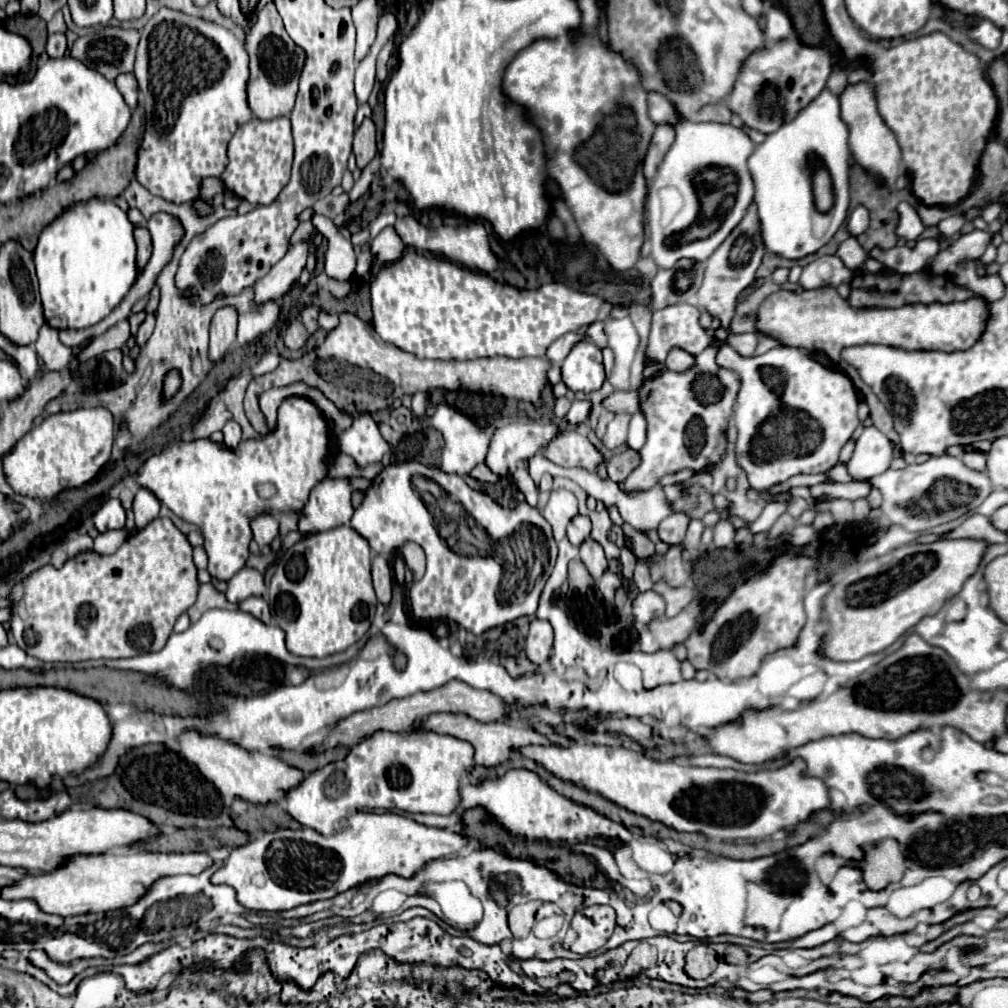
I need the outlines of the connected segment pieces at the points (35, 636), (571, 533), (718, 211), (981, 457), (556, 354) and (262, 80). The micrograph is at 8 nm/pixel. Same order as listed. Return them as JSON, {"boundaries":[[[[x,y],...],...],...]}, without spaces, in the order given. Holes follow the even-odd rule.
{"boundaries":[[[[154,518],[146,528],[138,530],[136,534],[132,534],[114,554],[108,556],[100,556],[96,552],[82,552],[70,560],[64,562],[64,566],[60,570],[56,570],[54,566],[44,566],[40,568],[40,572],[34,572],[32,576],[28,576],[26,580],[22,580],[20,584],[16,584],[16,588],[12,590],[12,634],[16,638],[16,644],[30,656],[42,660],[42,662],[82,662],[82,660],[94,660],[94,658],[130,658],[130,656],[140,656],[146,652],[158,652],[160,648],[164,648],[168,636],[172,634],[172,626],[176,622],[176,618],[186,612],[194,602],[196,602],[196,594],[198,594],[198,578],[196,578],[196,566],[192,564],[192,546],[188,544],[186,536],[172,524],[170,518]]],[[[574,516],[572,522],[568,524],[568,540],[574,544],[574,546],[580,546],[588,536],[590,536],[590,518],[588,516]]],[[[680,120],[674,130],[676,140],[660,162],[646,200],[652,260],[660,268],[672,268],[680,258],[708,260],[740,224],[754,196],[746,162],[756,146],[744,130],[732,124],[690,120]],[[698,228],[706,228],[706,238],[698,238]]],[[[968,452],[968,454],[964,454],[962,460],[972,470],[978,470],[978,472],[986,470],[986,454],[982,454],[982,452]]],[[[568,332],[568,334],[560,336],[556,342],[552,342],[552,346],[550,346],[548,352],[546,352],[546,358],[548,358],[552,364],[558,364],[558,362],[562,362],[562,360],[568,356],[568,352],[572,350],[572,346],[578,344],[578,342],[582,342],[582,340],[586,340],[584,334]]],[[[272,2],[257,13],[256,24],[250,26],[246,36],[246,50],[250,54],[250,80],[248,80],[248,102],[252,112],[260,120],[272,120],[290,116],[298,94],[298,80],[306,62],[306,52],[292,42],[284,22]]]]}

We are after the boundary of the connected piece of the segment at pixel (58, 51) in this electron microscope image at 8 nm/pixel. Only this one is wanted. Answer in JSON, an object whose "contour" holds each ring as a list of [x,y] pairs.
{"contour":[[[64,33],[48,35],[48,55],[50,58],[61,58],[68,51],[67,39]]]}

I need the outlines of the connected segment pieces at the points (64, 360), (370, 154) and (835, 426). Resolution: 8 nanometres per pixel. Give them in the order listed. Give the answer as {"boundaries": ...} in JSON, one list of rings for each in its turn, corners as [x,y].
{"boundaries":[[[[44,324],[40,328],[40,334],[38,334],[38,340],[34,342],[34,350],[38,354],[38,358],[44,362],[44,366],[48,370],[54,370],[54,372],[60,372],[68,366],[68,360],[72,360],[83,348],[93,342],[93,338],[89,338],[84,341],[76,350],[70,350],[68,346],[64,346],[58,338],[58,330],[50,328],[48,324]]],[[[364,118],[364,122],[356,128],[354,156],[360,170],[376,156],[376,128],[370,118]]],[[[724,344],[716,354],[716,364],[734,370],[740,376],[740,392],[734,404],[736,438],[736,462],[746,472],[748,484],[754,490],[766,490],[778,482],[786,482],[796,474],[820,474],[838,462],[842,446],[856,430],[858,396],[846,374],[834,372],[818,364],[800,348],[776,346],[770,352],[754,358],[740,356],[734,348]]]]}

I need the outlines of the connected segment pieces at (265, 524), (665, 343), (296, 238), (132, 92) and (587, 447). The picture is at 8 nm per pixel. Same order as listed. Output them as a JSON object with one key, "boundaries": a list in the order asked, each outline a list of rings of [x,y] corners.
{"boundaries":[[[[262,514],[256,520],[252,520],[252,532],[258,546],[270,544],[278,536],[278,518],[272,514]]],[[[674,304],[674,306],[662,308],[660,312],[654,312],[652,314],[652,328],[650,328],[650,336],[648,336],[648,346],[644,350],[644,356],[648,360],[648,364],[644,364],[644,372],[642,372],[644,380],[658,376],[666,368],[664,360],[666,360],[666,356],[668,356],[668,352],[672,348],[682,348],[688,354],[694,354],[696,356],[710,342],[712,342],[712,338],[698,324],[698,308],[696,306],[692,306],[692,304]]],[[[310,220],[300,222],[300,226],[298,226],[298,228],[296,228],[296,232],[292,234],[292,240],[290,240],[290,242],[292,242],[292,244],[308,242],[312,234],[312,230],[314,230],[314,226],[312,226],[312,222]]],[[[120,74],[120,76],[116,78],[116,86],[118,86],[120,94],[124,96],[126,104],[134,110],[136,104],[138,104],[138,84],[136,84],[134,74]]],[[[574,428],[560,432],[560,436],[556,436],[542,454],[560,466],[578,466],[590,472],[594,472],[598,464],[606,462],[604,454]]]]}

